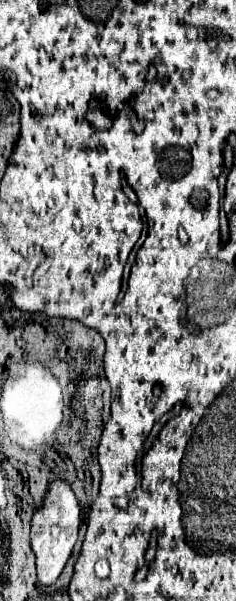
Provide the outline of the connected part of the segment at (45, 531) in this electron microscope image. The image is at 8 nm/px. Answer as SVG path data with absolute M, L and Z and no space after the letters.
M56 479L50 489L48 495L44 499L44 505L34 513L32 517L32 549L36 553L36 569L38 569L38 581L42 585L52 585L56 583L56 579L60 577L74 545L78 539L78 525L80 525L80 505L78 499L74 497L74 493L70 491L70 487L62 481Z

